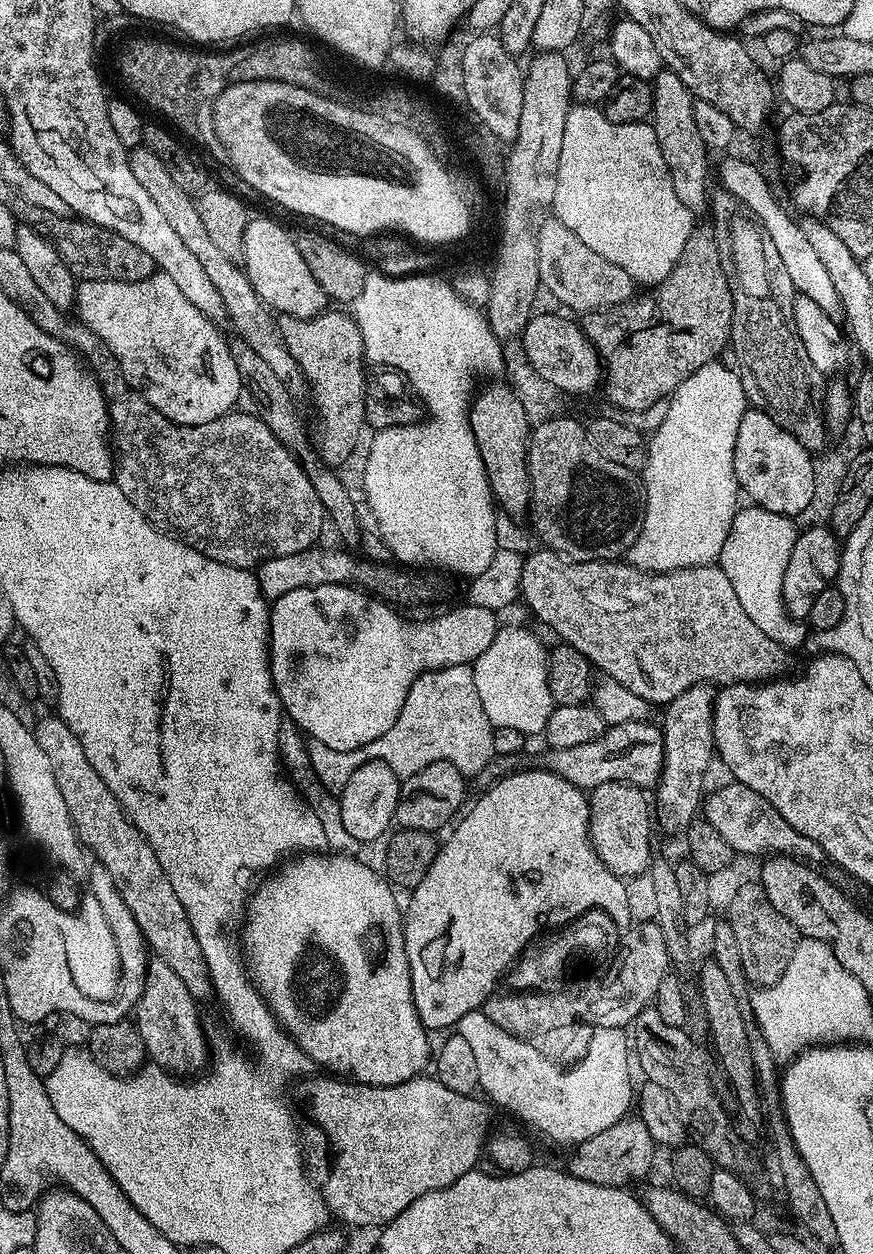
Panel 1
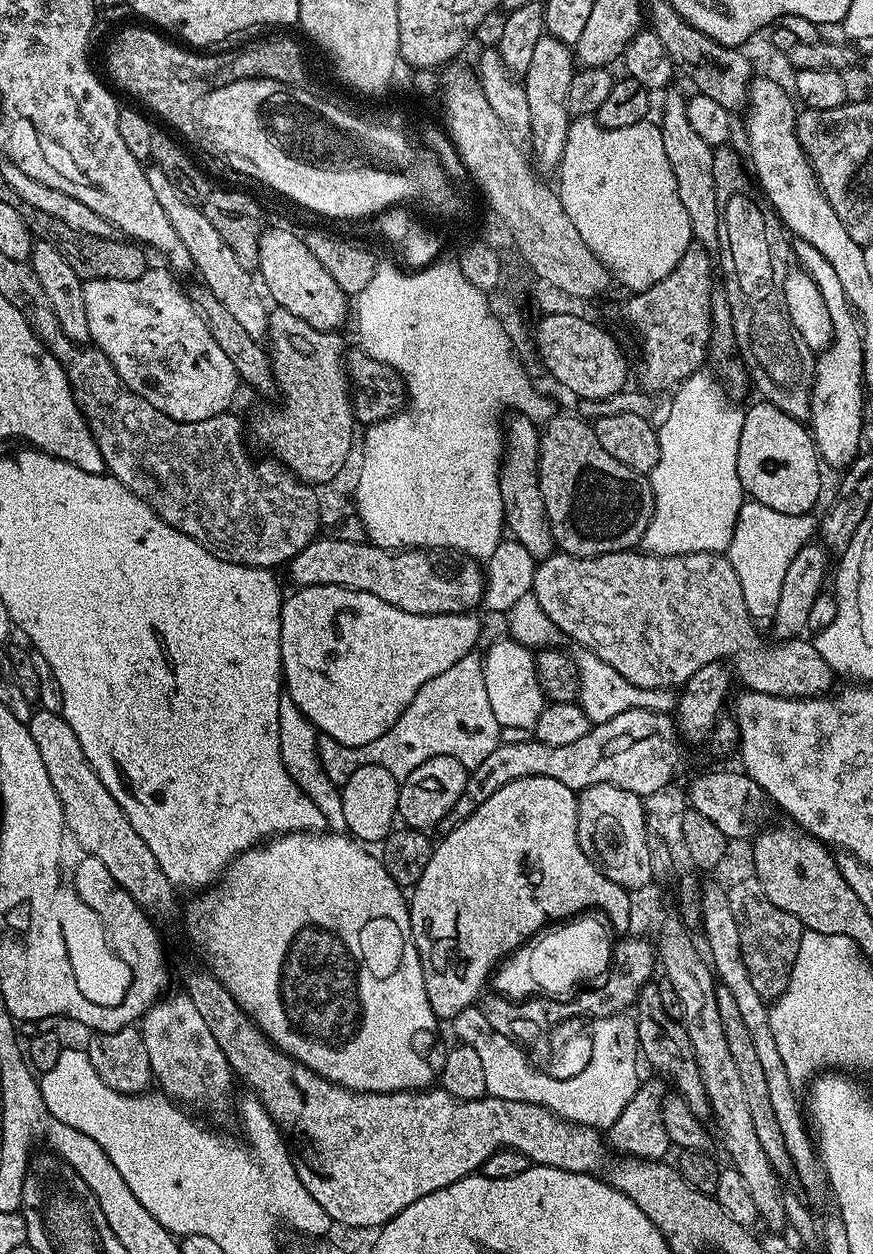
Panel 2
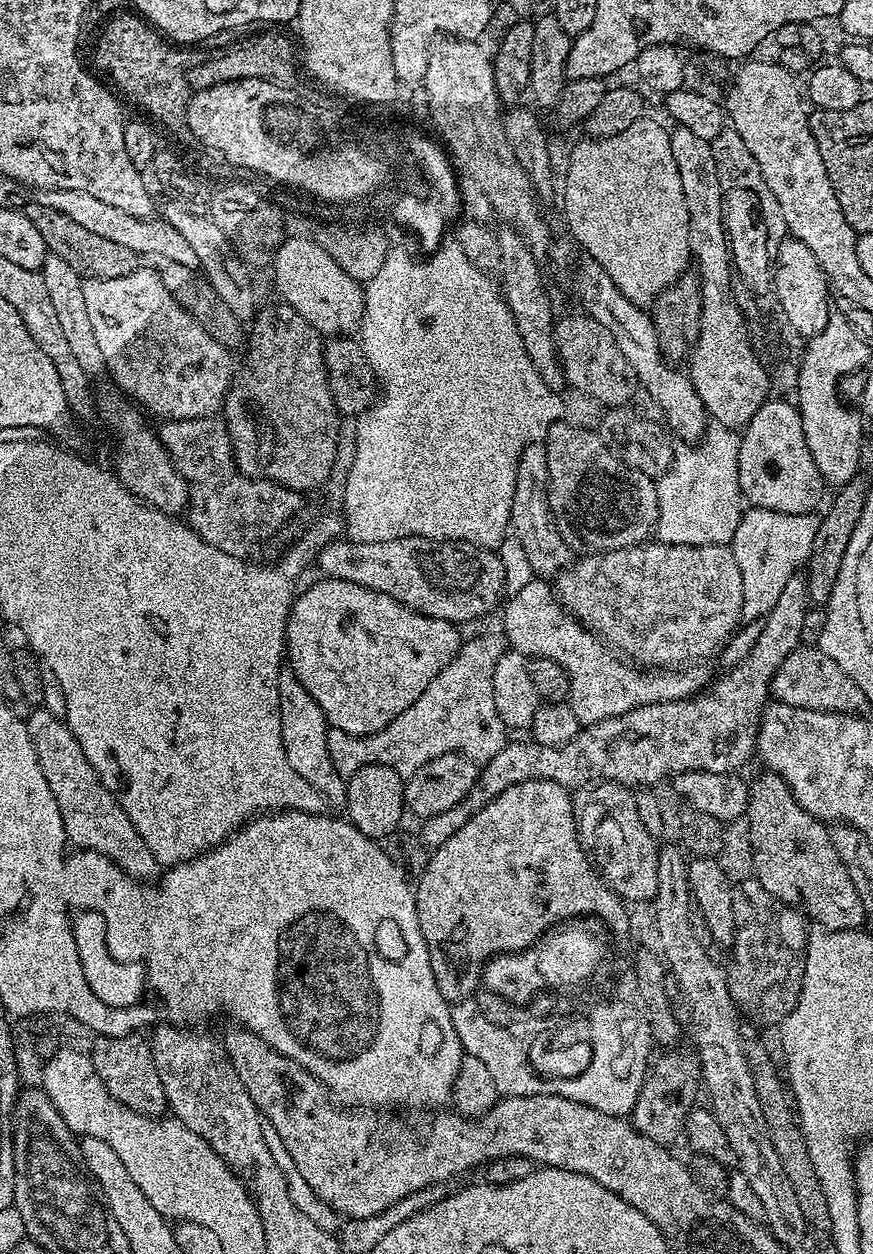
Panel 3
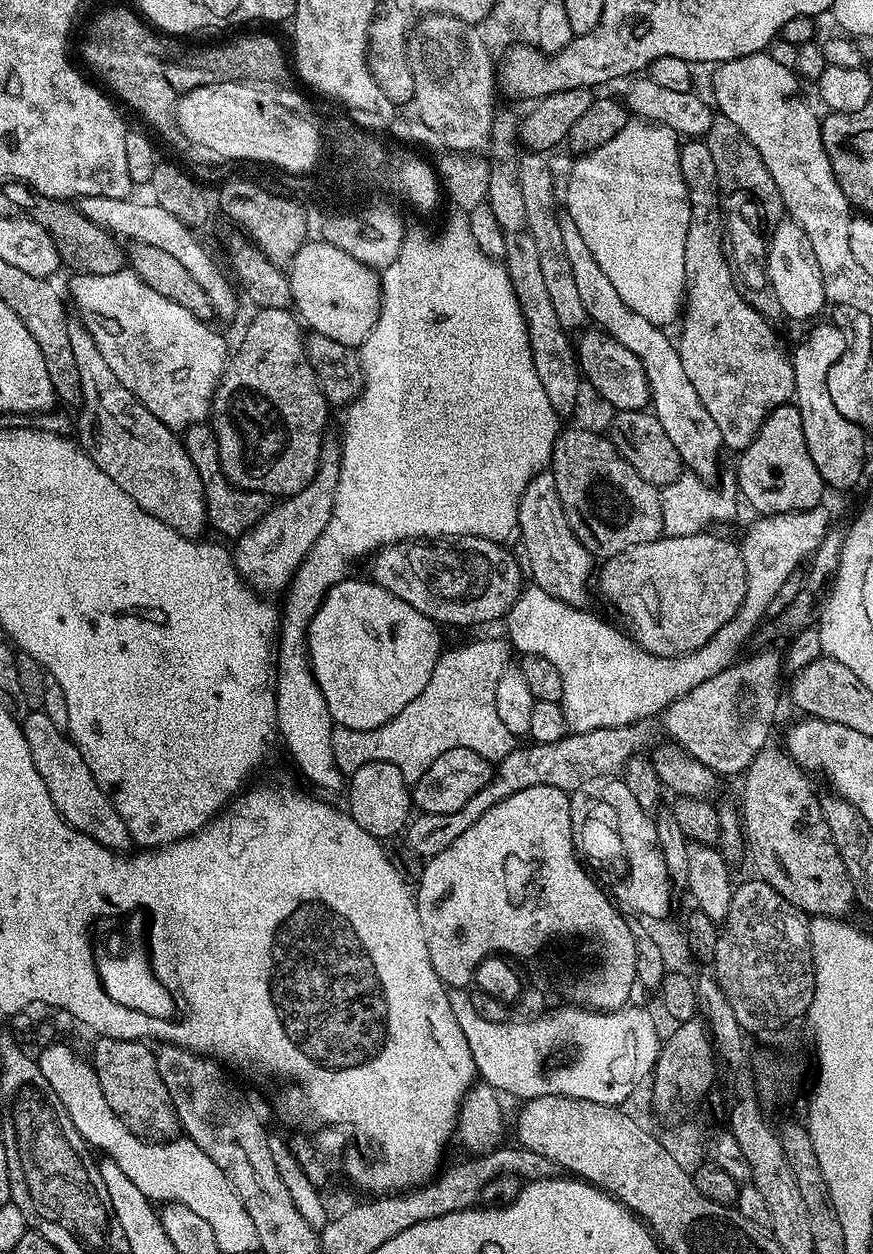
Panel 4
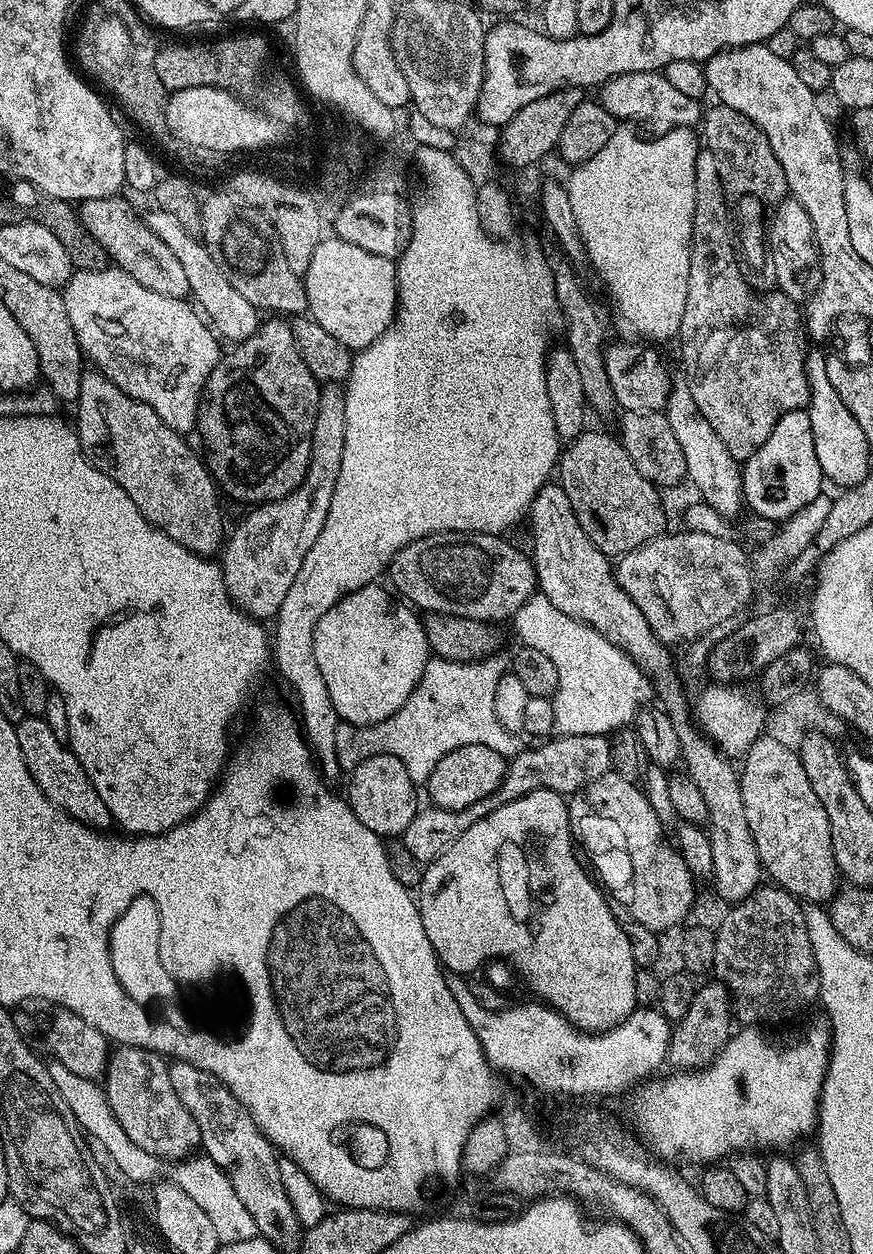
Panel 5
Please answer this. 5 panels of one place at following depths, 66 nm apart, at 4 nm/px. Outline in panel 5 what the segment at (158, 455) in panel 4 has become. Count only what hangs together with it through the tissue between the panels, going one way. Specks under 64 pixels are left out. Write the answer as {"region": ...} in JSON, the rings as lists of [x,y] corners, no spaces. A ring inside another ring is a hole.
{"region":[[[85,370],[82,374],[74,408],[74,427],[84,457],[114,478],[155,528],[194,554],[215,557],[225,543],[226,528],[220,513],[221,497],[201,453],[196,453],[181,433],[170,430],[150,406],[118,390],[101,372]]]}

